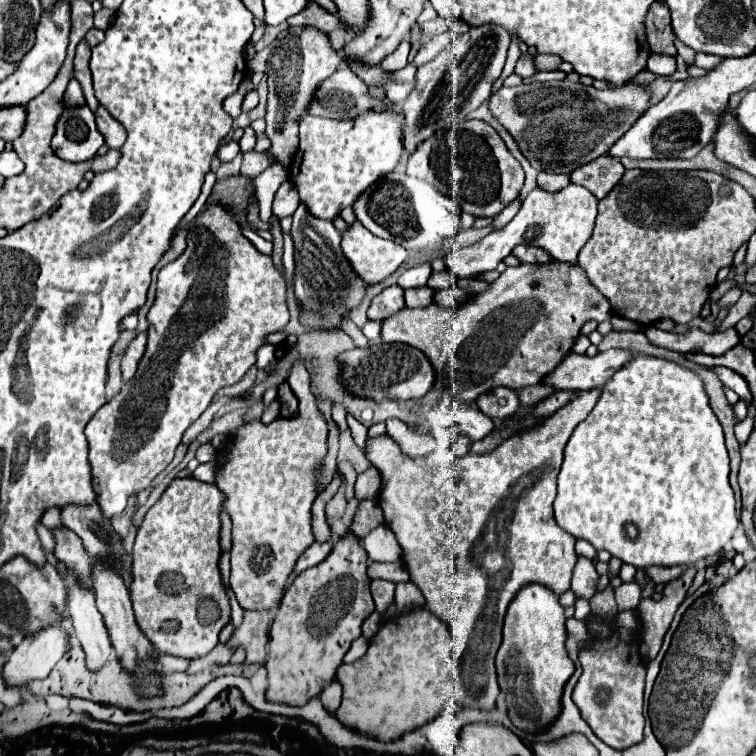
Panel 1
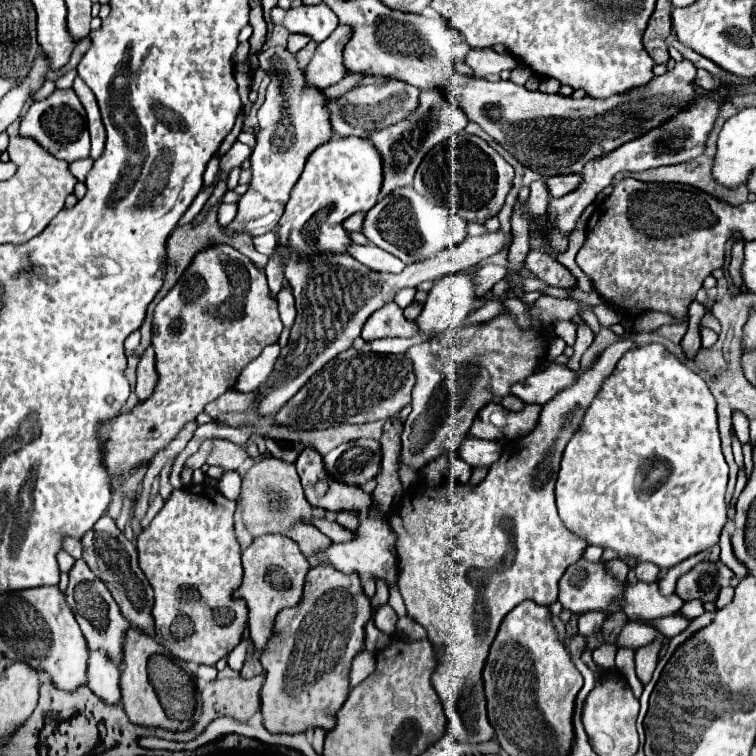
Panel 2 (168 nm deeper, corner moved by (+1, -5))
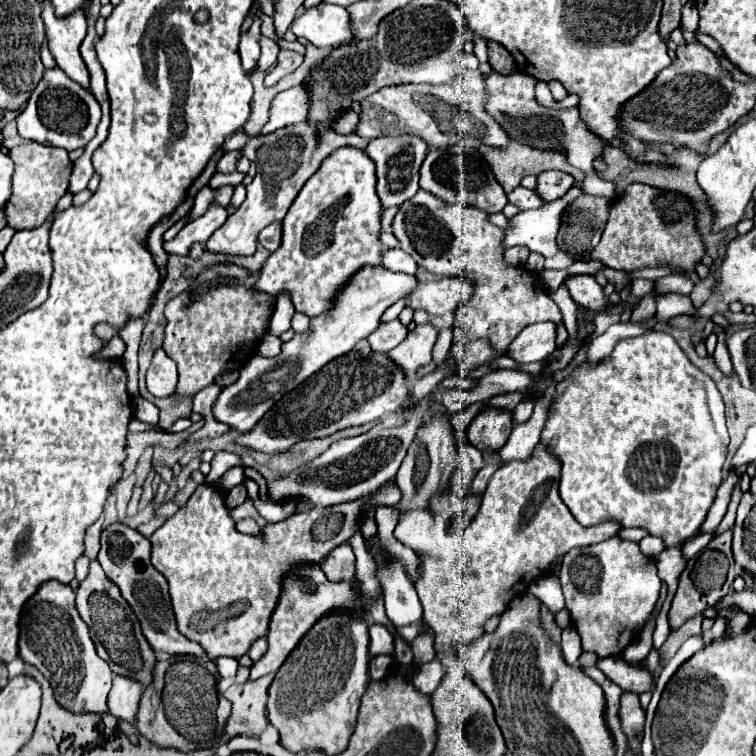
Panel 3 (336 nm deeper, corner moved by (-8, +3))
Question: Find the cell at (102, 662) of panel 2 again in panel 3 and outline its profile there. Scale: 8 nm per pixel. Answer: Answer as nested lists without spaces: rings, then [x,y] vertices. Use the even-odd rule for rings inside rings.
[[[114,676],[112,692],[108,694],[108,708],[116,720],[136,724],[136,712],[142,698],[142,686],[136,680],[126,680],[124,676]]]

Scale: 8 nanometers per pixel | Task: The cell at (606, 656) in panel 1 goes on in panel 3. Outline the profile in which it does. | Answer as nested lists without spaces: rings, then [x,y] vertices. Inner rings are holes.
[[[632,692],[622,694],[620,720],[622,720],[622,730],[626,732],[628,738],[632,738],[644,730],[644,712],[640,708],[638,694],[632,694]]]

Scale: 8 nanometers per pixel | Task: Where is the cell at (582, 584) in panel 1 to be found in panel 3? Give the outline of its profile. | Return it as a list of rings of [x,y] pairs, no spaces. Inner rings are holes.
[[[618,536],[600,544],[572,548],[564,556],[560,584],[566,598],[564,608],[570,612],[572,626],[580,634],[582,650],[594,652],[598,658],[622,656],[626,646],[654,618],[662,588],[654,560],[640,552],[638,542]]]

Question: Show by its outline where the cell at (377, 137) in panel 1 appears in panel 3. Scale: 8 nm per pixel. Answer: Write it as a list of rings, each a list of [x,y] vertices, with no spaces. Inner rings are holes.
[[[344,146],[338,148],[320,170],[304,184],[304,188],[298,192],[296,200],[292,202],[292,208],[288,210],[284,224],[284,236],[282,246],[270,254],[270,258],[264,262],[258,280],[254,282],[256,292],[270,294],[274,300],[286,292],[296,308],[296,312],[302,312],[310,318],[320,316],[334,308],[334,300],[340,294],[340,290],[350,282],[350,278],[364,266],[380,266],[384,258],[384,250],[380,244],[380,216],[382,206],[380,198],[376,196],[376,170],[372,160],[368,160],[364,150]]]

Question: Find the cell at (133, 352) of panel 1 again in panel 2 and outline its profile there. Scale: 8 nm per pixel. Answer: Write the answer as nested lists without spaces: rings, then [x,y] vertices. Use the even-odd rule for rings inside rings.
[[[149,346],[139,364],[137,364],[137,386],[135,386],[135,394],[139,396],[139,400],[147,398],[155,388],[155,354],[153,354],[153,346]]]

